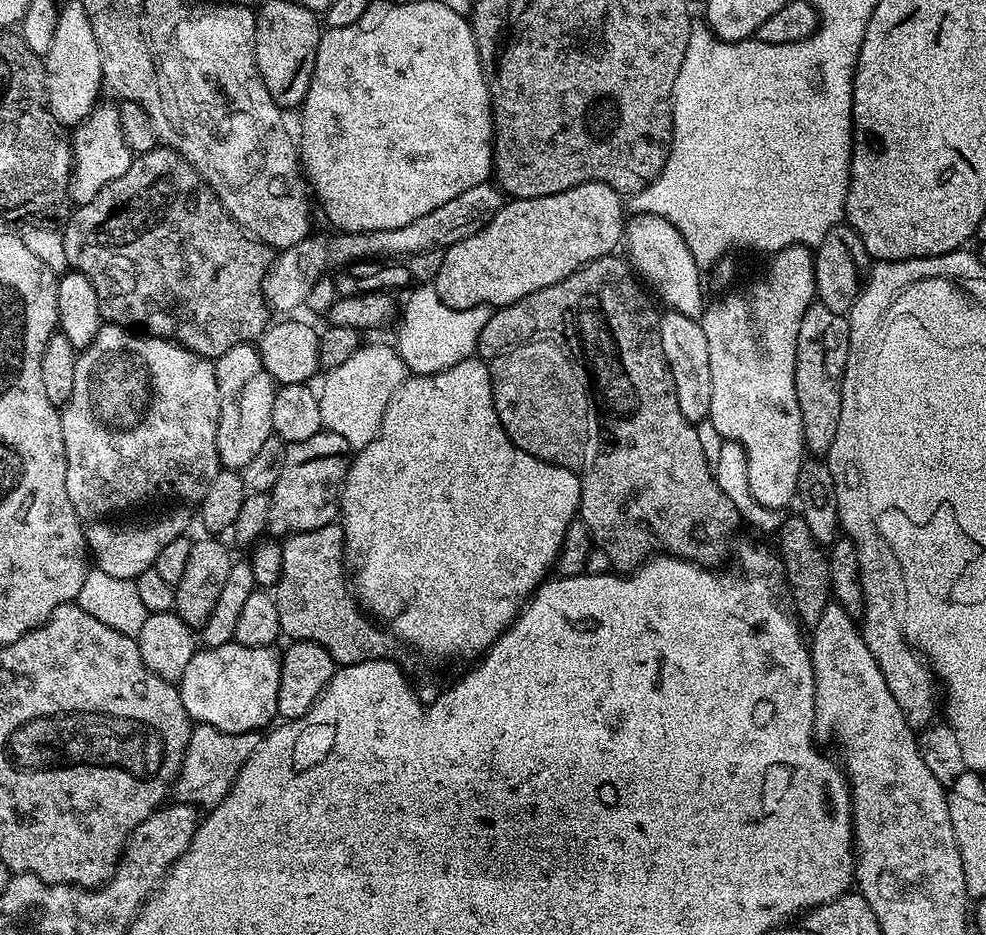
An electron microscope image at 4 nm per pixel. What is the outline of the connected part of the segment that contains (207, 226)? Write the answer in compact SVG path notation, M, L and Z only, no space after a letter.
M157 146L148 152L139 153L133 159L130 170L122 174L122 178L114 178L110 186L102 186L94 202L79 205L68 216L62 231L68 267L90 278L94 286L94 294L98 294L101 317L107 323L117 324L118 327L129 330L139 330L141 333L156 336L159 340L171 340L172 343L181 344L183 348L188 348L194 354L205 358L215 358L226 354L226 350L239 344L259 341L270 323L270 309L264 302L264 280L267 279L268 272L271 271L274 263L273 249L261 240L249 236L236 223L236 219L223 208L207 182L179 156L174 148Z

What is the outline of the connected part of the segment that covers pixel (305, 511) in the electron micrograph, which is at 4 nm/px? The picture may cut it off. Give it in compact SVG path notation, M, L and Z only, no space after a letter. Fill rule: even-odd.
M327 430L314 434L314 438L306 438L306 442L287 445L282 474L278 474L278 482L270 493L267 531L273 537L287 538L332 524L349 463L350 449L346 438L338 438L338 434Z

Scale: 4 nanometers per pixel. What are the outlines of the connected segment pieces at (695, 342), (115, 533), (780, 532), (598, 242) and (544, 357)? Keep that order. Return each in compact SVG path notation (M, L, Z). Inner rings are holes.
M668 310L659 317L658 331L664 361L672 372L678 410L693 426L699 425L699 420L707 421L710 410L710 350L706 350L706 334L700 320Z
M172 512L169 516L164 516L161 520L152 520L149 524L116 524L120 522L96 522L87 529L86 539L88 551L95 567L106 574L112 574L114 578L123 580L135 580L138 574L142 574L147 568L155 565L158 554L162 554L162 549L169 542L174 542L174 538L185 535L189 530L188 516L184 512Z
M798 514L785 515L774 533L780 564L784 567L786 592L790 597L790 608L801 625L811 626L822 618L822 610L830 603L832 587L828 573L828 557L825 549L816 543L810 528Z
M579 184L570 190L534 200L507 201L489 217L488 224L478 234L463 239L443 253L433 288L443 304L451 309L472 309L476 305L491 308L512 305L546 286L554 286L585 264L613 255L619 244L621 247L626 219L620 203L620 193L605 184Z
M551 339L532 340L529 344L517 348L517 352L496 362L494 381L491 382L495 412L499 416L504 432L513 446L540 461L564 468L570 473L587 472L596 457L598 413L585 377L578 371L571 355Z

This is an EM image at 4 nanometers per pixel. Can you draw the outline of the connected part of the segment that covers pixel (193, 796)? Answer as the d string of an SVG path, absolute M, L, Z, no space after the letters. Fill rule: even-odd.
M196 724L188 740L188 749L176 776L174 796L179 803L191 804L200 810L211 810L226 798L238 778L242 766L258 750L262 736L254 732L223 732L209 724Z

